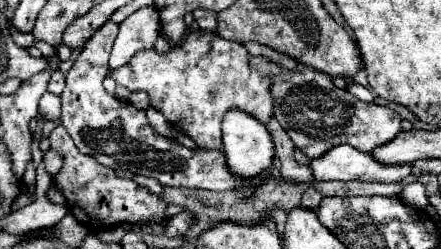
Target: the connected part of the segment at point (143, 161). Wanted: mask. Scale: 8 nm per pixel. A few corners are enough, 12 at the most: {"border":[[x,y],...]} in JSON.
{"border":[[118,24],[66,74],[60,122],[80,152],[162,186],[236,190],[222,150],[160,136],[104,90]]}

